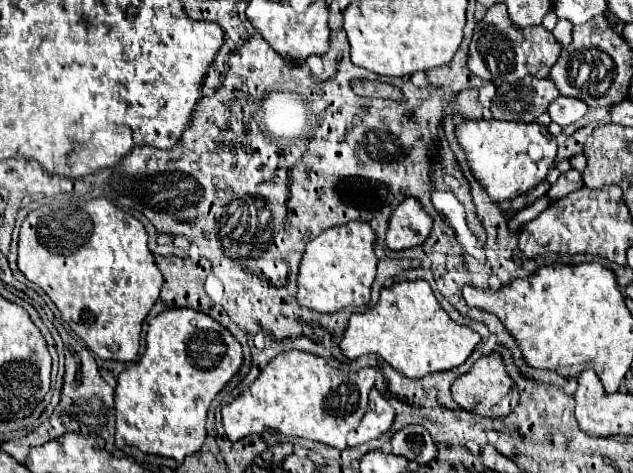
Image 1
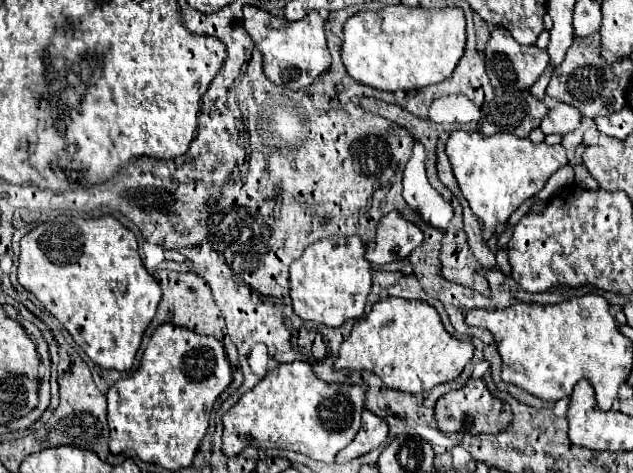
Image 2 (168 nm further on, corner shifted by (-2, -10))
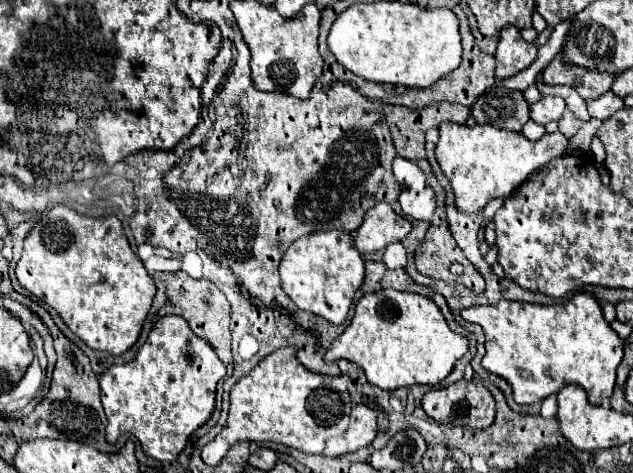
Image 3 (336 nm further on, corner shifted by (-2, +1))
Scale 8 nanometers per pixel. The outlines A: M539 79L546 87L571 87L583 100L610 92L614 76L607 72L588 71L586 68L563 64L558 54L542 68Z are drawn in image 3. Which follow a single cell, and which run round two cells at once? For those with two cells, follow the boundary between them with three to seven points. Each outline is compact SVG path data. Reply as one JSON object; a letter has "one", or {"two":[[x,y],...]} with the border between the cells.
{"A":"one"}

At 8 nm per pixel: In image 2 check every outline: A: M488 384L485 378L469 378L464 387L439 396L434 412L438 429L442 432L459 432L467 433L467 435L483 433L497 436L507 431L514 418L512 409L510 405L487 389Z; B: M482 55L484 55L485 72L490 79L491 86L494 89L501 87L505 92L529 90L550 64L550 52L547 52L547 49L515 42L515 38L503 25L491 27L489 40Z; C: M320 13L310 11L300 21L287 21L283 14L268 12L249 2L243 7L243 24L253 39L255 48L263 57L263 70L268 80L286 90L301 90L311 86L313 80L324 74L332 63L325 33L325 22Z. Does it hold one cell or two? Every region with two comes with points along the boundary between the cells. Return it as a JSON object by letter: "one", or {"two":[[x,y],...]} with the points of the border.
{"A":"one","B":"one","C":"one"}

